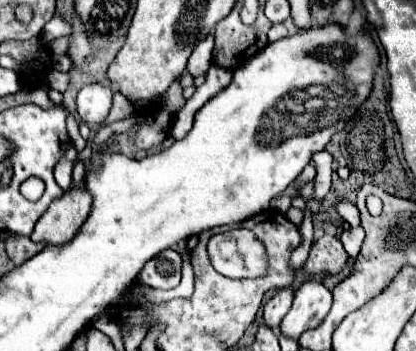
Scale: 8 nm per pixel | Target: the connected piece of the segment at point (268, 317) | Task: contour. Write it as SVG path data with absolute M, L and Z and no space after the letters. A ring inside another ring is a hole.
M284 287L284 289L278 289L276 295L266 303L266 309L264 309L264 321L268 327L276 329L280 325L280 321L284 319L286 311L290 311L290 303L292 303L292 289L290 287Z

